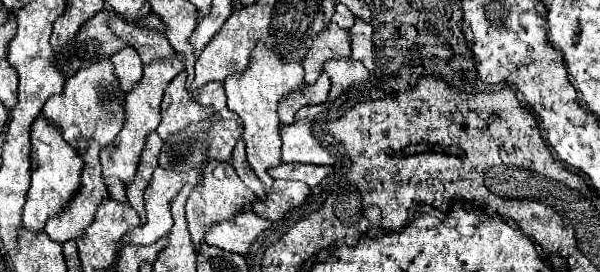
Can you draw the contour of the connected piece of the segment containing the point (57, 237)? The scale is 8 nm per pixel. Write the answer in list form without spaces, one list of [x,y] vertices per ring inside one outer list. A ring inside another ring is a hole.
[[[90,143],[90,147],[86,147],[86,151],[80,151],[78,155],[84,161],[84,169],[82,169],[82,187],[78,189],[78,195],[74,195],[74,199],[70,201],[70,207],[66,207],[66,211],[62,211],[62,215],[54,215],[46,221],[46,233],[50,235],[50,239],[64,243],[70,239],[76,239],[84,233],[84,229],[94,221],[94,213],[98,209],[98,205],[108,197],[108,189],[102,183],[102,167],[100,167],[100,159],[98,159],[100,147],[98,143]]]

